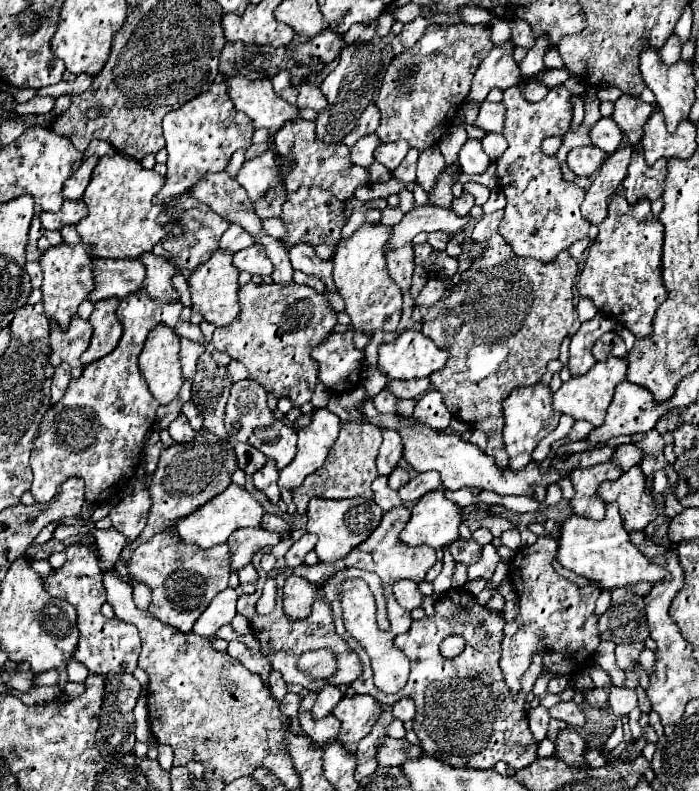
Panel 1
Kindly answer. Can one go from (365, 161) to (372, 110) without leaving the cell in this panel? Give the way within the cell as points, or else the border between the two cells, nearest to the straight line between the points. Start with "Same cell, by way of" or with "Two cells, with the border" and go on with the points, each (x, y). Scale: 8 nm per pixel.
Two cells, with the border (351, 148), (358, 142), (358, 139), (363, 138), (364, 135), (376, 132)

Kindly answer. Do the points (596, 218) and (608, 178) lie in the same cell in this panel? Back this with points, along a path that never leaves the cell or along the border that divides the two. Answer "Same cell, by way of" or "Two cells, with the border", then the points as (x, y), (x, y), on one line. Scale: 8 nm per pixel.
Same cell, by way of (597, 206)

